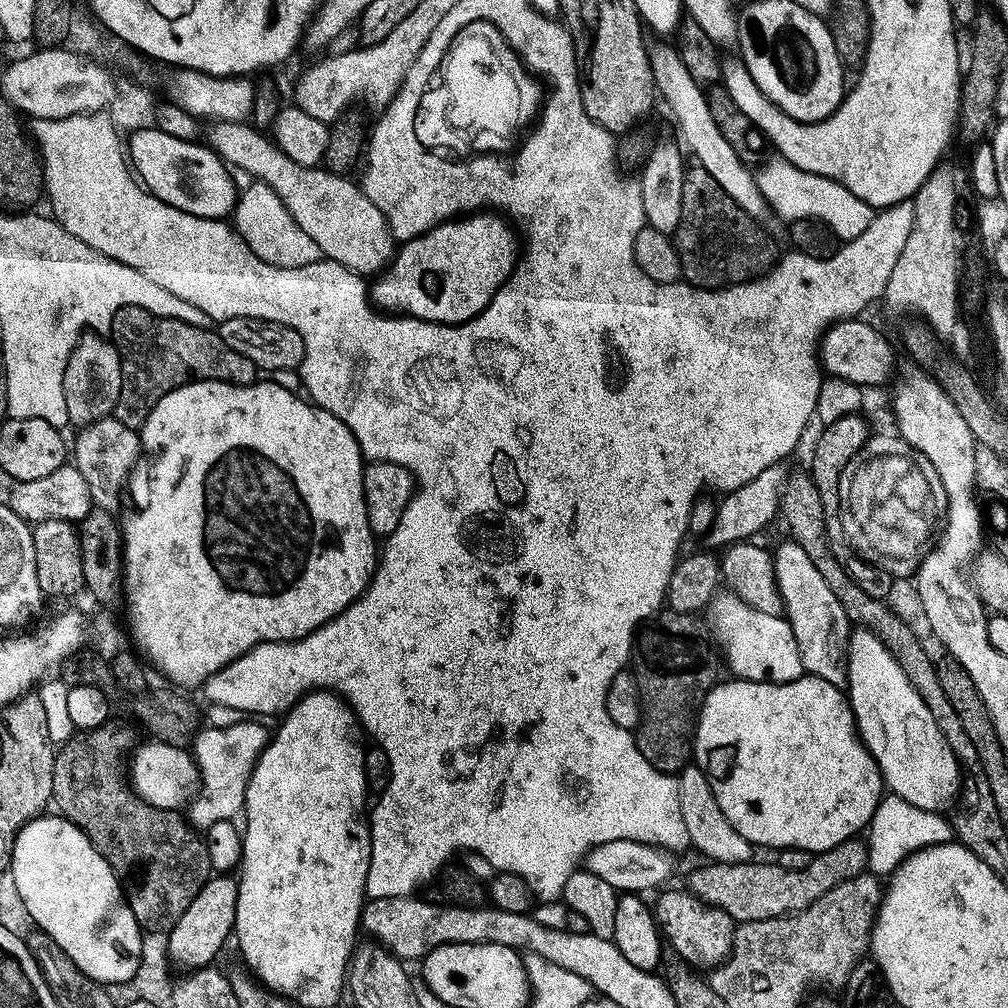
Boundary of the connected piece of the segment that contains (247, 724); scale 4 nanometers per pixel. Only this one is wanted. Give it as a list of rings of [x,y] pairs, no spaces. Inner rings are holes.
[[[250,718],[239,720],[242,721],[228,726],[205,727],[197,733],[192,743],[192,755],[203,789],[199,791],[198,797],[189,803],[187,812],[189,811],[190,816],[189,823],[198,830],[207,830],[218,821],[231,821],[243,811],[245,790],[252,776],[253,767],[270,739],[269,729],[262,728],[261,721]]]

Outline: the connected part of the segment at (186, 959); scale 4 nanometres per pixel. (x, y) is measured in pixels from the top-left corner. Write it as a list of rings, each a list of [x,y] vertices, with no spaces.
[[[216,874],[209,877],[202,890],[187,907],[185,914],[178,920],[168,935],[168,959],[180,970],[196,971],[209,967],[226,942],[231,937],[236,924],[237,890],[239,883],[228,874]]]

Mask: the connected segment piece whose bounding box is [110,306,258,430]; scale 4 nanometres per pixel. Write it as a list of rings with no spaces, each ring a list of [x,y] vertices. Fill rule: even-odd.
[[[122,306],[117,310],[112,319],[110,339],[118,350],[122,366],[122,390],[114,413],[122,426],[143,428],[150,410],[154,410],[162,397],[194,380],[217,380],[227,384],[254,384],[258,380],[254,362],[226,346],[219,331],[150,314],[150,310],[142,310],[142,306]]]

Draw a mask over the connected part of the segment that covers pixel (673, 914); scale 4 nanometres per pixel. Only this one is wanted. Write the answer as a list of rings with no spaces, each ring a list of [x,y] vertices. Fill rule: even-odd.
[[[687,890],[663,892],[659,893],[661,896],[657,898],[656,904],[654,900],[654,911],[656,913],[656,926],[660,929],[667,945],[669,942],[673,950],[685,960],[681,961],[693,969],[701,970],[700,968],[705,968],[705,970],[711,970],[720,967],[732,952],[732,939],[736,933],[737,921],[732,920],[730,914],[726,914],[726,910],[718,910],[714,906],[702,902]]]

